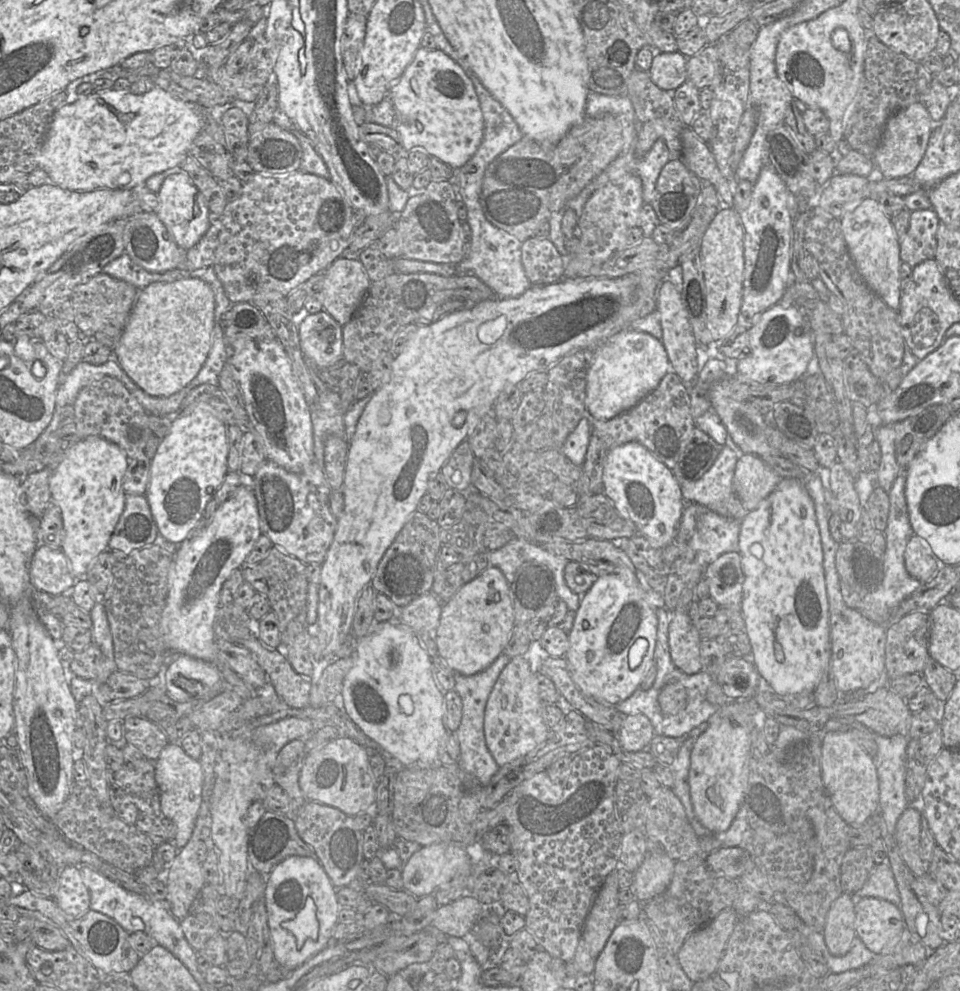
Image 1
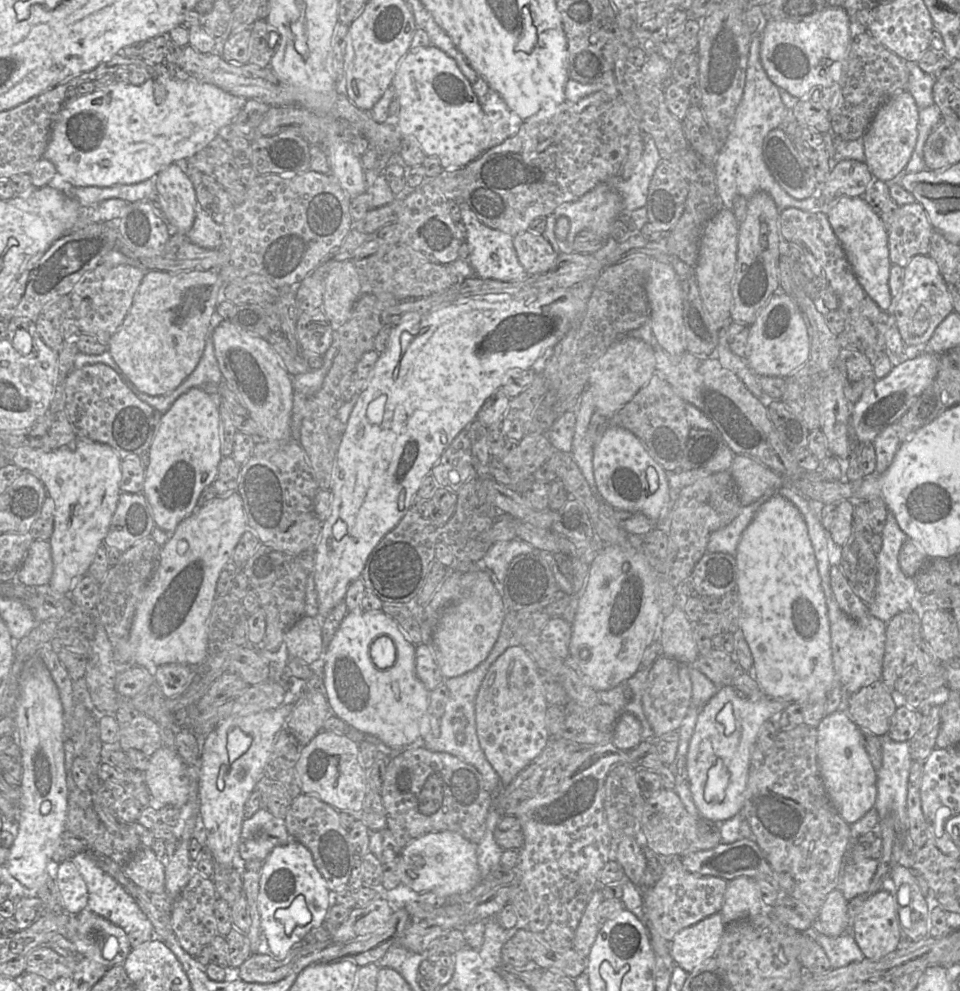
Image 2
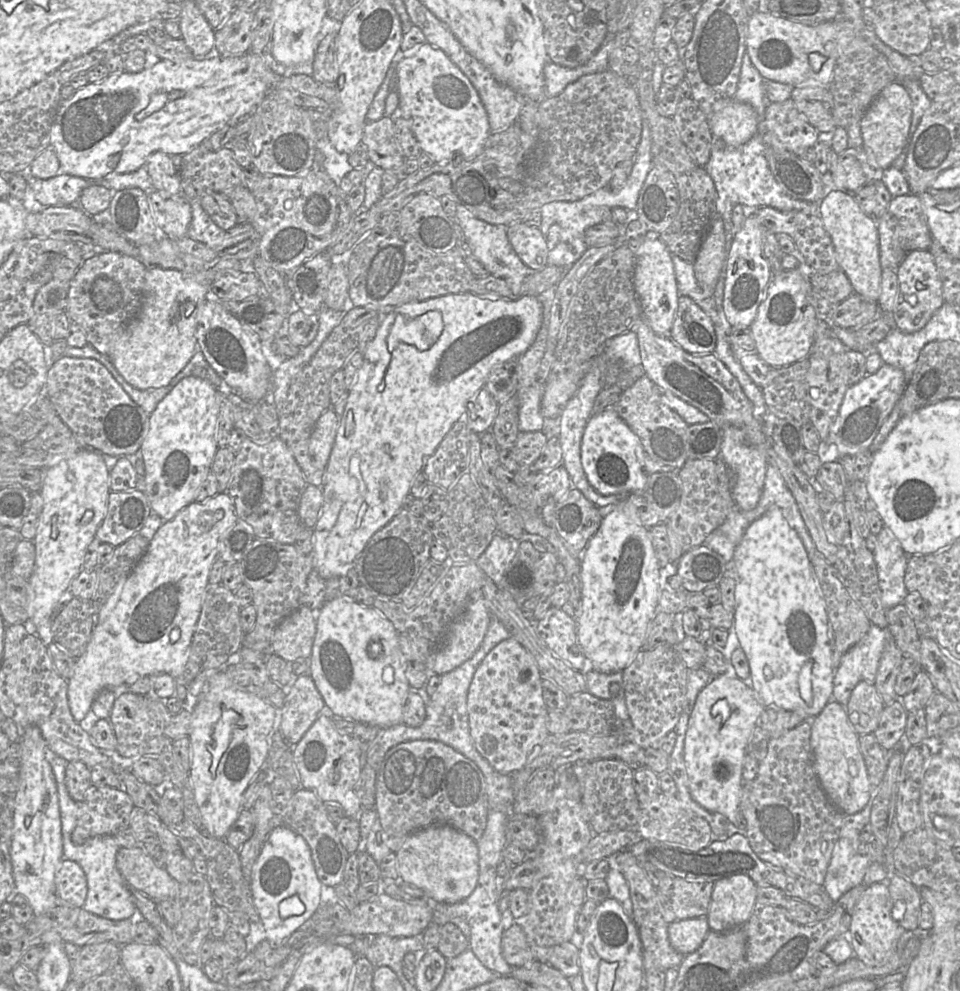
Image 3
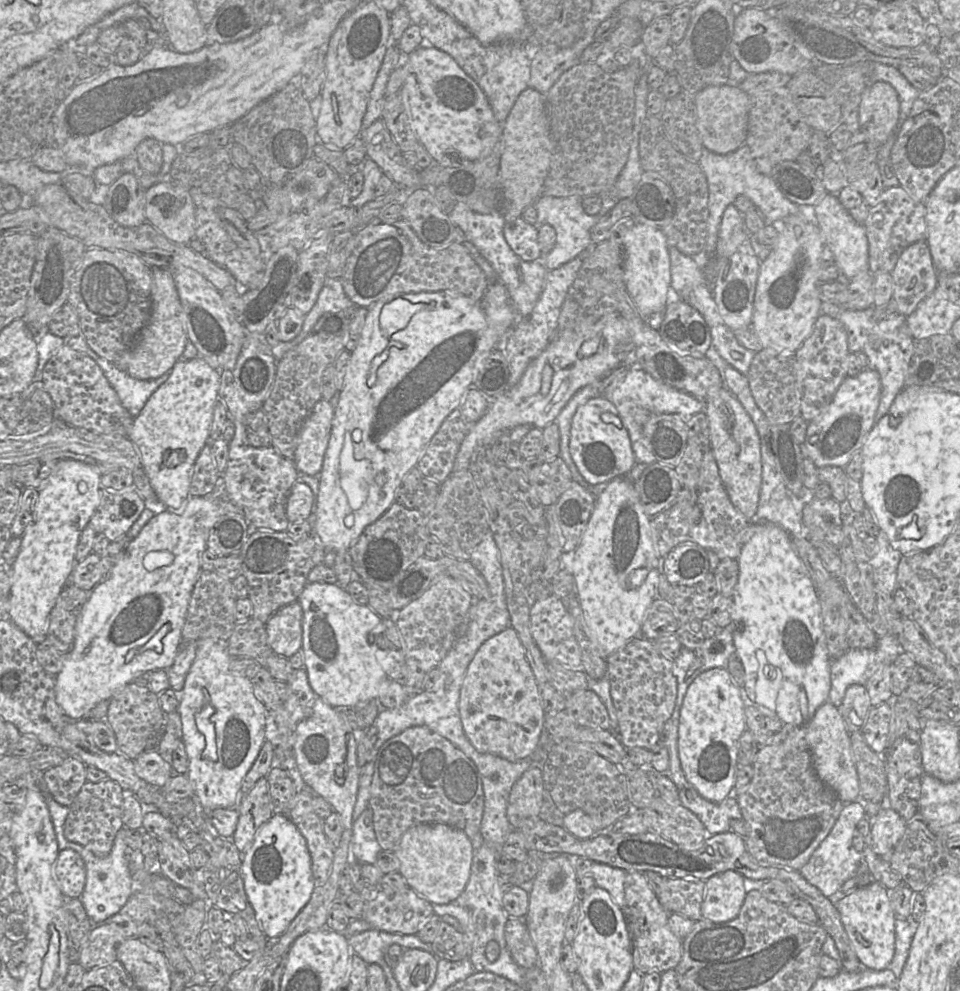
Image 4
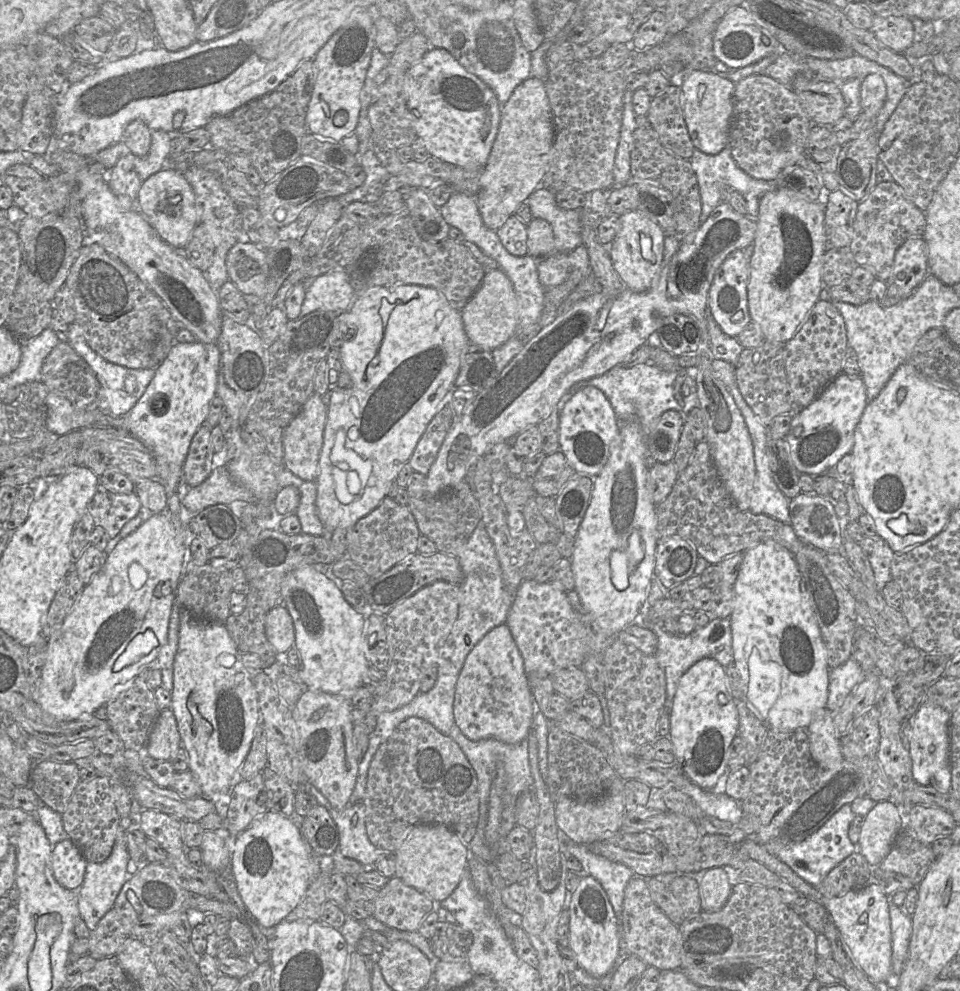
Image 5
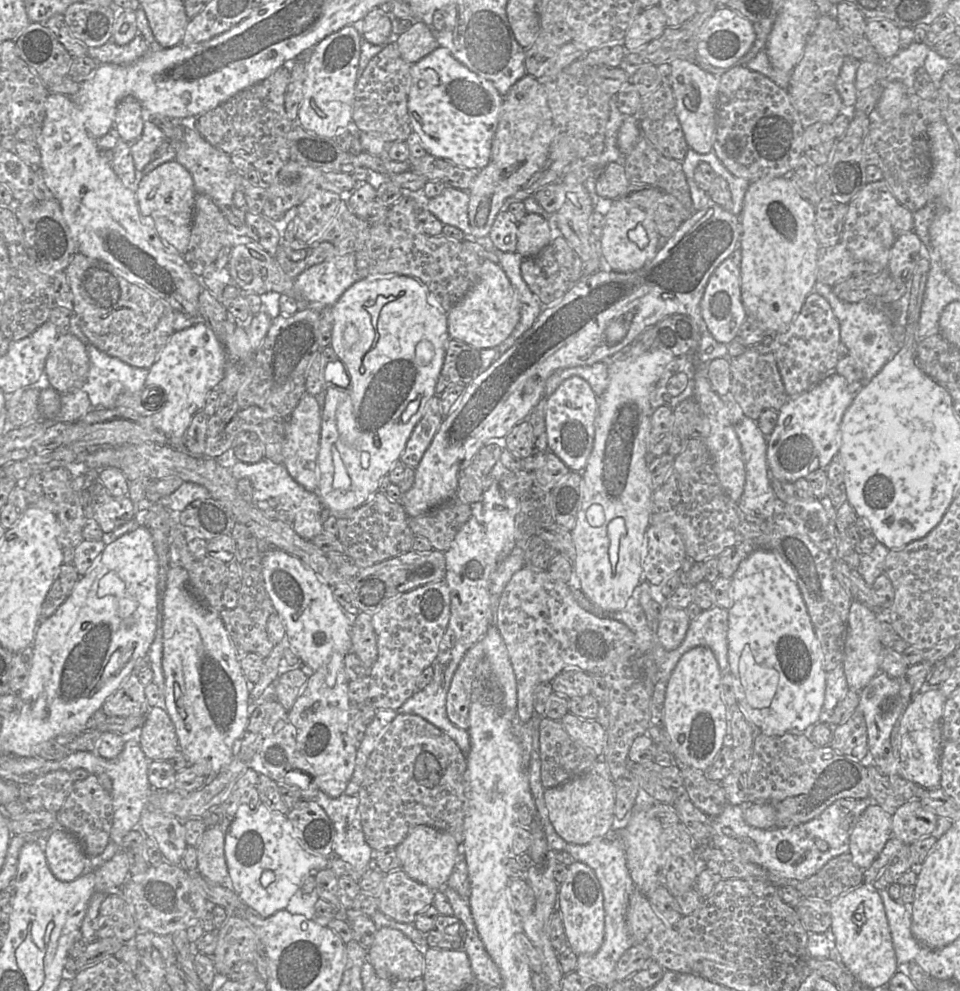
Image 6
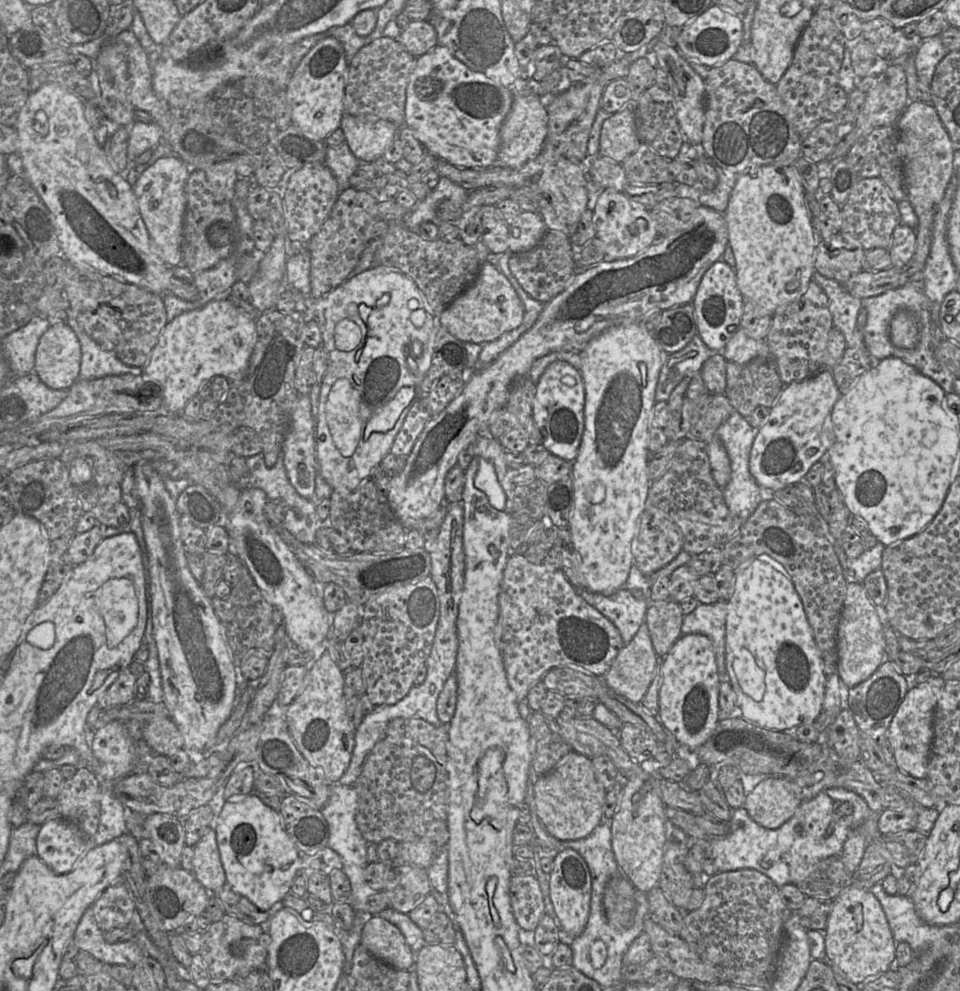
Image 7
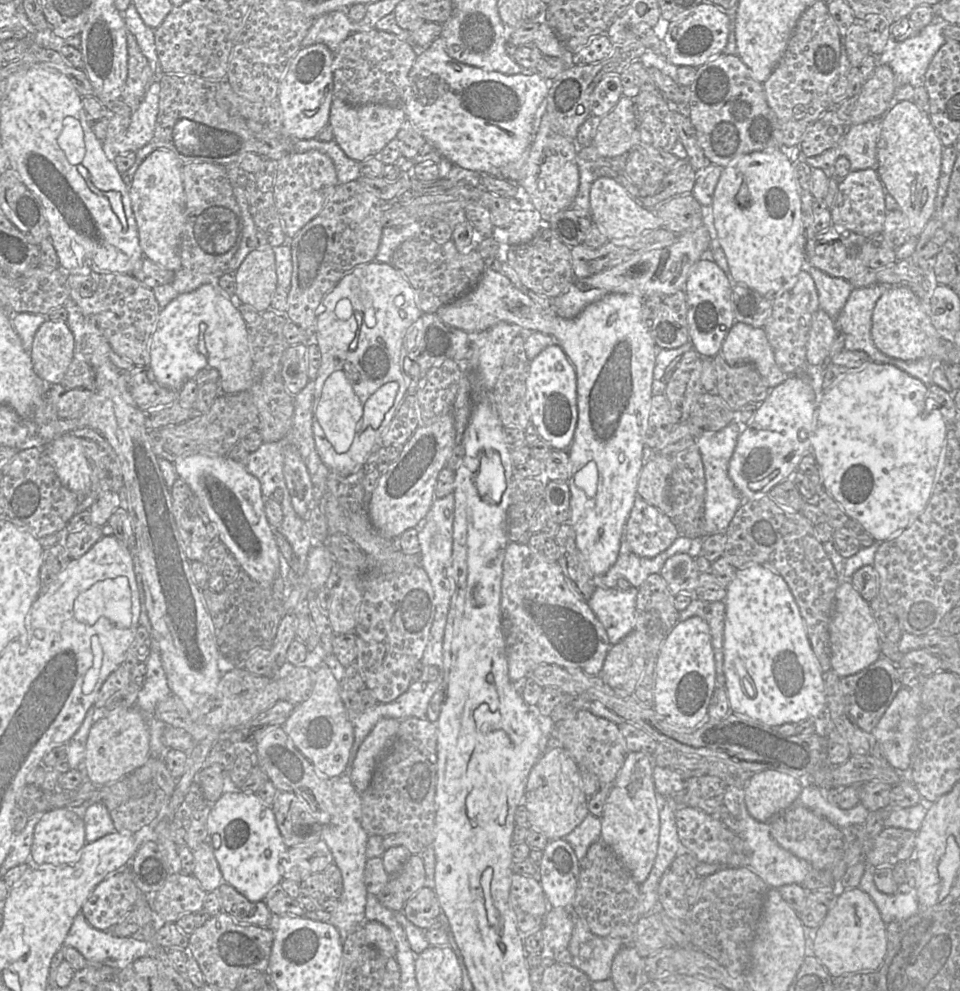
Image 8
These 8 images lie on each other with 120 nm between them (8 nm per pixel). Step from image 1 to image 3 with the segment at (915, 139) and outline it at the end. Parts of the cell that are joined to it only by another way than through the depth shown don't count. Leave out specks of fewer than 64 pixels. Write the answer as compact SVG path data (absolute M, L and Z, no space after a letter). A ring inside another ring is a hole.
M901 82L887 85L860 121L863 148L871 167L876 170L889 168L903 151L907 151L911 122L912 102L907 90Z

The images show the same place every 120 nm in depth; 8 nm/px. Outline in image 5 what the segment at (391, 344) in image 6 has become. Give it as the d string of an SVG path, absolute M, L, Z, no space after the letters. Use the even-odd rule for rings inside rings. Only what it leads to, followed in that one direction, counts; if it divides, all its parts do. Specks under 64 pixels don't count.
M398 284L395 286L372 287L356 295L349 310L352 314L352 324L355 325L355 336L342 344L339 352L343 371L351 378L351 387L332 390L330 404L327 407L327 420L324 430L323 445L319 457L318 476L316 478L316 509L325 529L341 528L349 530L358 520L369 514L387 496L389 486L395 482L401 468L408 463L419 439L428 423L436 414L444 396L454 388L454 381L459 369L460 354L469 342L464 330L460 310L453 308L443 295L436 289L421 285ZM349 428L356 428L358 437L355 440L347 437Z

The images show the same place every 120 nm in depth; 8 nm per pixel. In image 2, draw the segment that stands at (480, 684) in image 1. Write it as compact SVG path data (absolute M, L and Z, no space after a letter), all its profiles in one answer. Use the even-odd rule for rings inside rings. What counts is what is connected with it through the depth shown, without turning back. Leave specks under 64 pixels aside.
M503 627L501 630L501 633L495 642L492 650L490 651L488 657L479 664L476 668L473 670L454 678L449 678L445 680L445 685L449 690L449 700L446 704L445 711L443 715L439 718L439 724L440 724L440 735L439 737L430 743L425 743L424 739L422 737L419 737L414 743L407 746L406 748L420 748L420 747L426 747L429 750L432 751L440 751L440 752L446 752L449 754L452 754L459 759L463 760L466 763L469 763L473 765L482 775L484 782L486 784L486 789L493 795L494 793L501 793L503 786L501 785L500 779L496 771L493 769L487 758L485 757L485 754L479 744L479 740L477 737L477 731L476 731L476 716L475 716L475 703L476 703L476 697L479 691L479 688L481 686L481 683L487 674L487 671L489 670L492 663L509 647L513 645L518 645L512 637L506 637L503 633Z

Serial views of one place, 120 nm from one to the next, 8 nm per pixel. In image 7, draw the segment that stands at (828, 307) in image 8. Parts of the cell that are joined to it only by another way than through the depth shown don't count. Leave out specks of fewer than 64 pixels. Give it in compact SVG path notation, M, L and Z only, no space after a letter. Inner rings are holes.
M817 271L813 280L821 287L828 299L833 325L845 338L846 346L854 349L866 349L862 328L857 325L861 310L861 299L850 295L842 285L826 278Z

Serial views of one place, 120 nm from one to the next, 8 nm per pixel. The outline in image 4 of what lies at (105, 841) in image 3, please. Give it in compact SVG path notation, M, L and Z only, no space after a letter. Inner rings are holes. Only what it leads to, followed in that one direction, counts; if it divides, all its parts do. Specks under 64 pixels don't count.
M36 772L34 775L24 775L13 784L24 786L27 789L37 788L48 806L59 851L64 849L73 849L83 859L86 868L86 883L83 893L79 899L89 919L94 924L101 924L122 909L135 889L135 882L133 882L130 870L130 852L125 843L126 827L124 826L117 832L110 853L102 858L95 856L93 852L82 845L68 841L64 835L64 824L69 813L69 807L63 806L54 800L47 789L43 775L44 772Z

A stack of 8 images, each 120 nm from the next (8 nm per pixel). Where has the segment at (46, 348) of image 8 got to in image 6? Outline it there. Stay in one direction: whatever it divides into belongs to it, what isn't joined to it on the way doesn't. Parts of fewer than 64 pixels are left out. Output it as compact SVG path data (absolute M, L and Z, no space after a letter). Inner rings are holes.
M70 332L58 335L45 361L47 385L59 393L83 386L89 370L84 344Z

